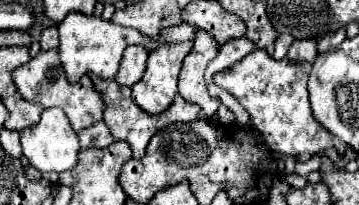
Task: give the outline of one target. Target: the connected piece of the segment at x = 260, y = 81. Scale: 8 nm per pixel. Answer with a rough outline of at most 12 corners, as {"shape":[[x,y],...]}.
{"shape":[[251,52],[215,74],[273,152],[333,148],[309,62]]}

